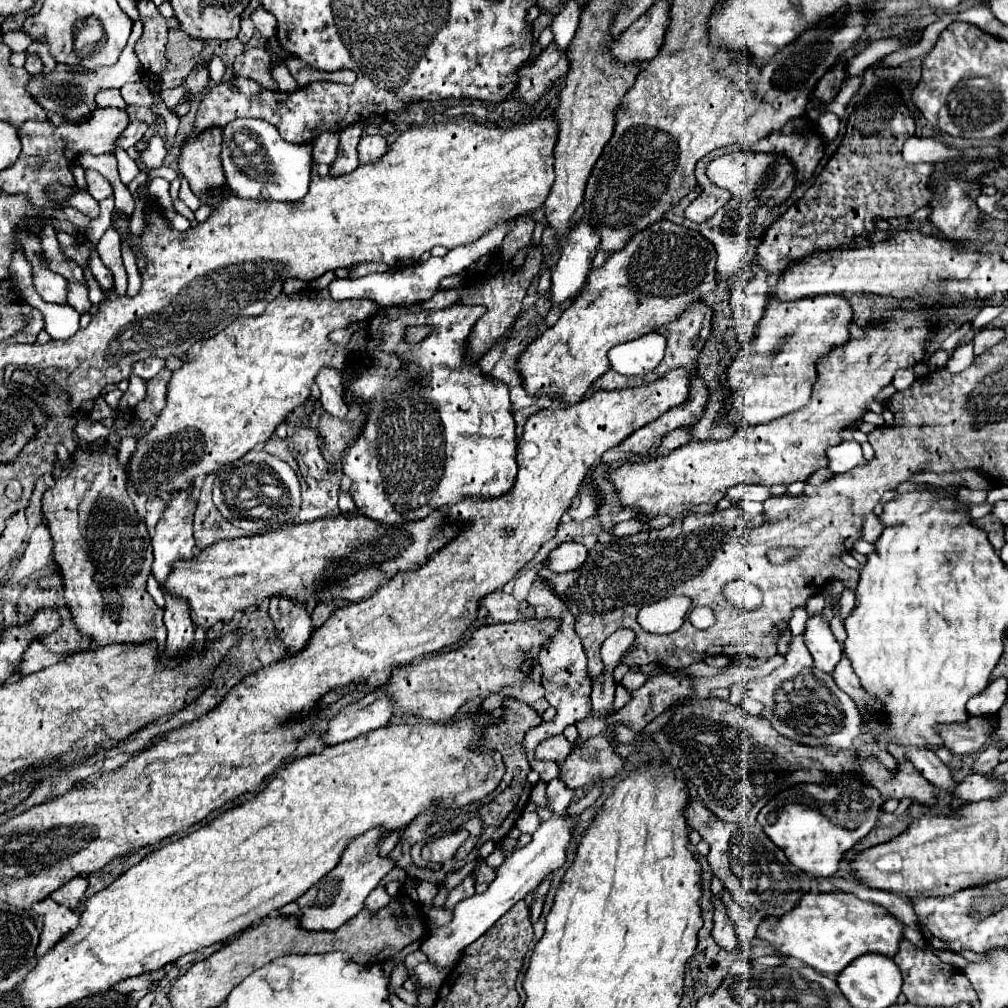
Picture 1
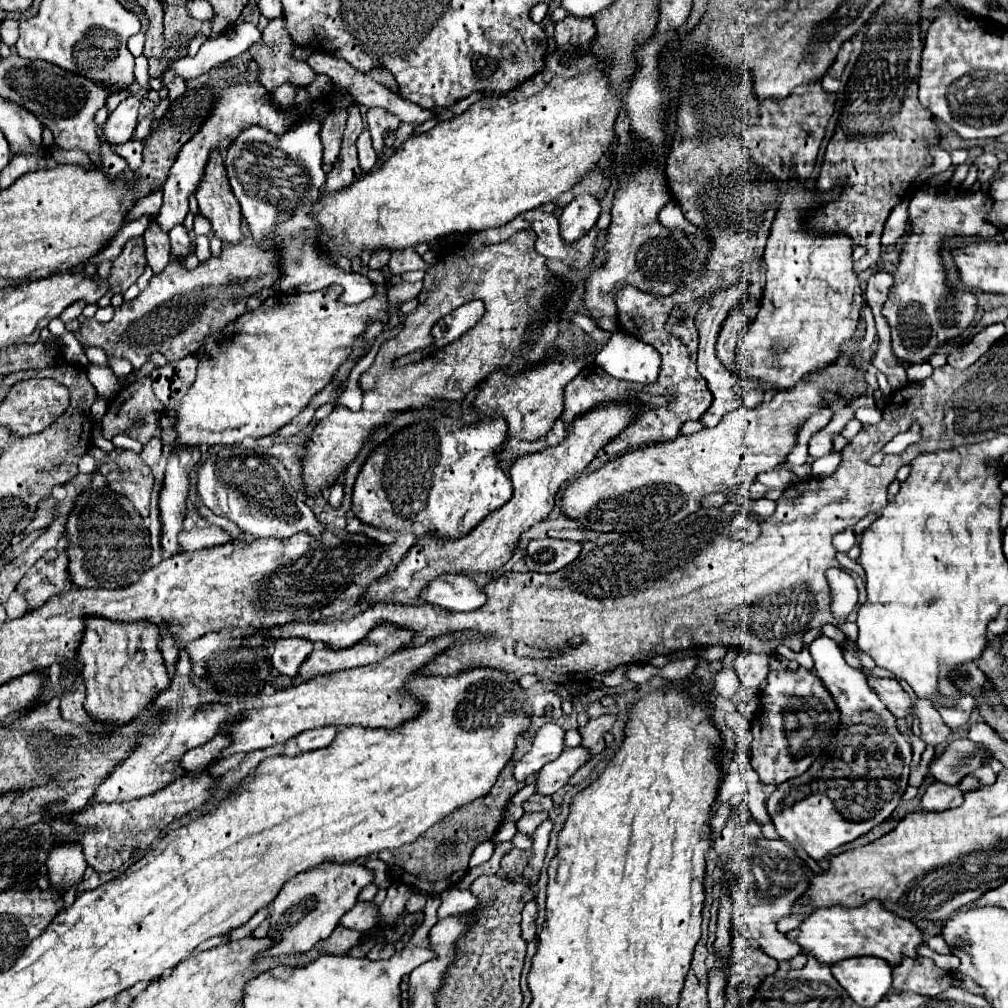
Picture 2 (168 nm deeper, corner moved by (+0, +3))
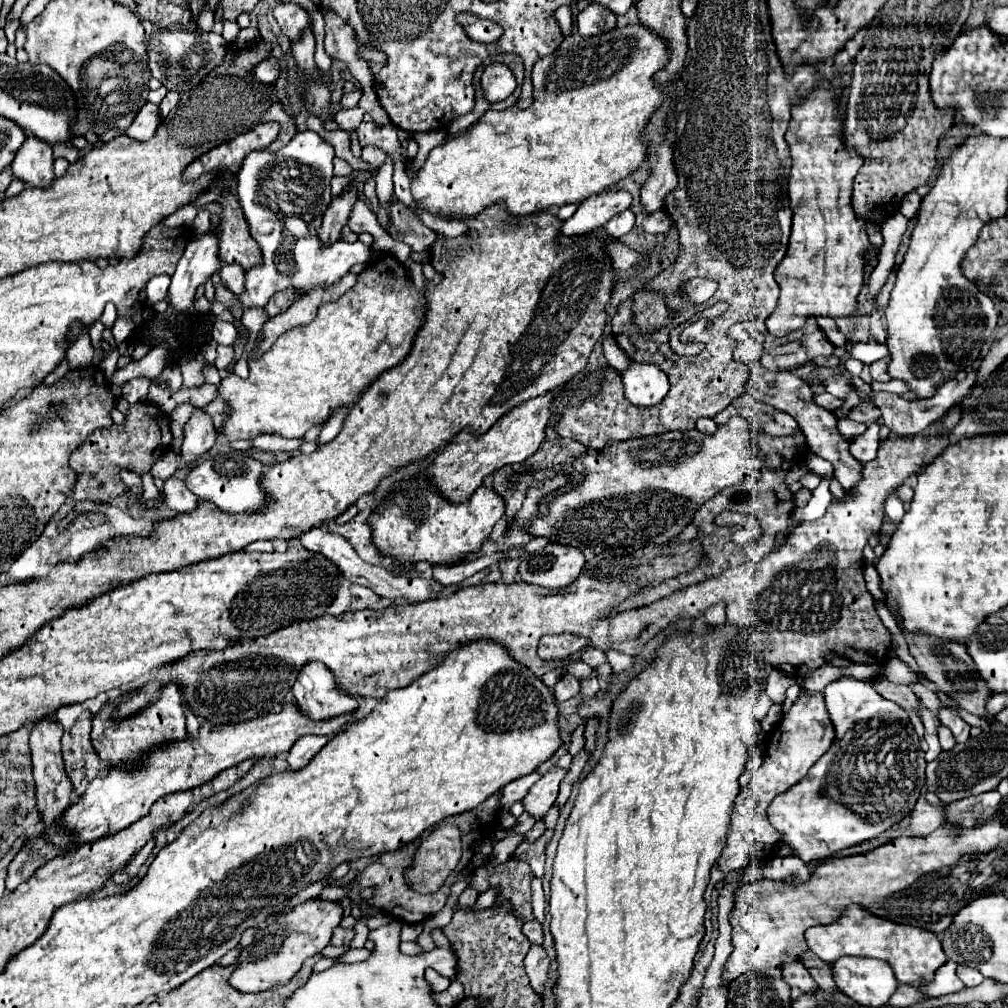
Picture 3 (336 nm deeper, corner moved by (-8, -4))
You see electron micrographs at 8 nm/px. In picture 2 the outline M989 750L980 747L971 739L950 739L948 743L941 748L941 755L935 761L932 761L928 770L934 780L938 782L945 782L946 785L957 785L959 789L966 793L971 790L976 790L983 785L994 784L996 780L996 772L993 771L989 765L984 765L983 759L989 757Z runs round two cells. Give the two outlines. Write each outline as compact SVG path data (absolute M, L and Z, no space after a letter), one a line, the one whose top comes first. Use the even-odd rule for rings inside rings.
M950 739L941 748L941 755L932 761L928 770L934 780L946 785L957 785L969 773L984 766L983 759L989 757L989 750L980 747L971 739Z
M984 765L981 766L980 769L969 773L968 777L964 777L961 779L961 782L958 783L959 789L966 793L971 790L979 789L983 787L983 785L994 784L993 782L995 782L995 780L996 772L994 772L989 765Z

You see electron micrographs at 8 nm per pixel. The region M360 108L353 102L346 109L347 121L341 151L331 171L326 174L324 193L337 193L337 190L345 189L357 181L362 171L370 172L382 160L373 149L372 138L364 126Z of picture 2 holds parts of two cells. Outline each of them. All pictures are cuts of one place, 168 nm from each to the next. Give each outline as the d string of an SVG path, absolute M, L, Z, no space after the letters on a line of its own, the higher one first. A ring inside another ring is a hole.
M353 102L347 107L346 128L342 138L342 147L339 157L332 165L331 171L326 174L324 182L324 193L337 193L337 190L345 189L362 174L360 164L358 163L358 155L356 150L357 138L365 129L363 119L361 117L360 105Z
M363 129L361 135L356 141L356 150L358 155L358 163L361 171L370 172L380 164L382 158L378 157L376 150L373 149L372 138L368 129Z

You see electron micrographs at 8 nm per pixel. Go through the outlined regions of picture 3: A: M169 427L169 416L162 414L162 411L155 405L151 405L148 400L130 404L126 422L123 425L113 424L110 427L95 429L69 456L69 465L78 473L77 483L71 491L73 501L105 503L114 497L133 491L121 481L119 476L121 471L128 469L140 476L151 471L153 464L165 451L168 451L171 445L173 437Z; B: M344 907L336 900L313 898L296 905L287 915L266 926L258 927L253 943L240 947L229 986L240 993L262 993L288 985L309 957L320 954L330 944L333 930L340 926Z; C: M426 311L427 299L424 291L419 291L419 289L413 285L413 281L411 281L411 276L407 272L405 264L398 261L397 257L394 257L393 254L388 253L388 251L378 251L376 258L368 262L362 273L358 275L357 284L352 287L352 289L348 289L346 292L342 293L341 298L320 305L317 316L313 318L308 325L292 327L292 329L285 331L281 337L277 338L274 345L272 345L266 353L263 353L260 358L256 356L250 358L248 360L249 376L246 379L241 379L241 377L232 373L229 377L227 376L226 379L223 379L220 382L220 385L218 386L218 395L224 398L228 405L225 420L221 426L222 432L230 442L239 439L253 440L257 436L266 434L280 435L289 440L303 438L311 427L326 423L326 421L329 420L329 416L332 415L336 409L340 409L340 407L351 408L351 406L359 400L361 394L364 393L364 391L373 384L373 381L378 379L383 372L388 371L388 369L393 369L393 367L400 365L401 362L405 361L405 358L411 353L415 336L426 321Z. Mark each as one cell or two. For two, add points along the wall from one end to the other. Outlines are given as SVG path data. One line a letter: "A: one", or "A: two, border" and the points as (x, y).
A: one
B: one
C: one

